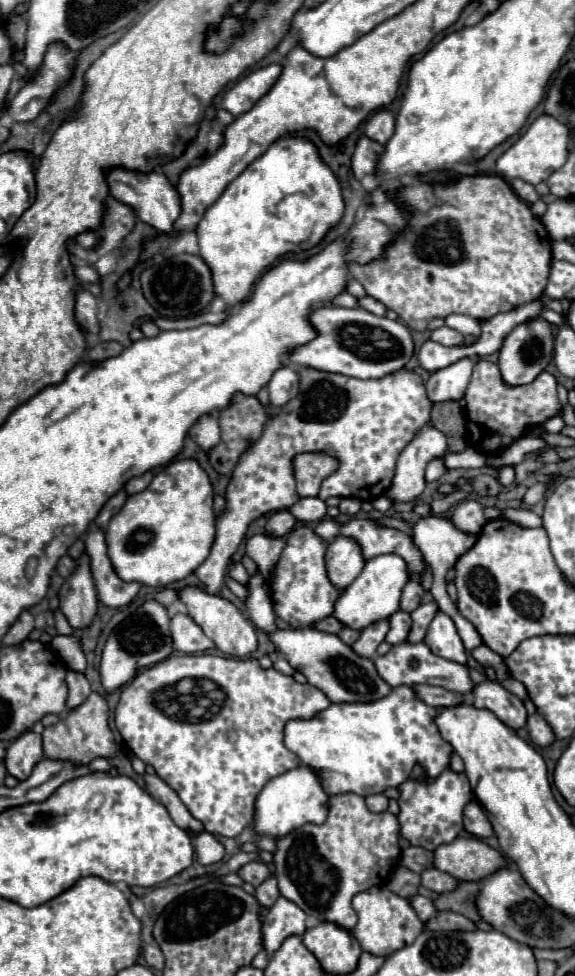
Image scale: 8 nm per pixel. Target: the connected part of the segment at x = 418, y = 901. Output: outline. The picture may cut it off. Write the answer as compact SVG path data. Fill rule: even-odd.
M416 895L416 897L412 897L412 899L410 899L410 903L412 903L412 907L414 907L414 911L418 913L418 917L420 917L420 921L422 921L422 923L428 923L428 921L430 921L430 919L434 919L434 917L436 917L436 913L438 913L438 909L436 909L434 901L432 901L432 899L428 899L428 897Z

